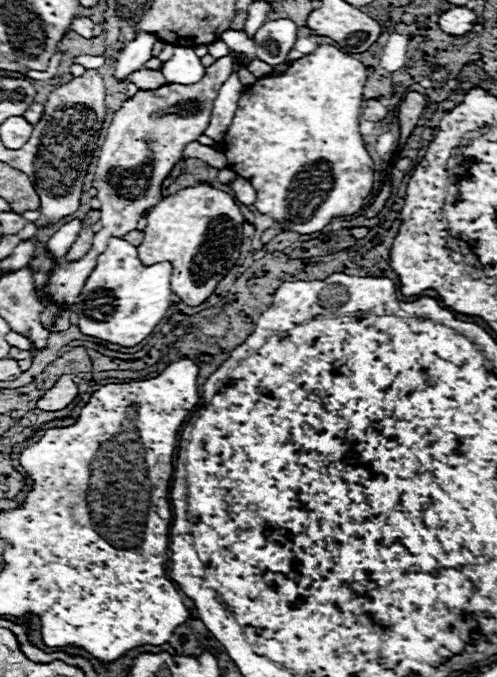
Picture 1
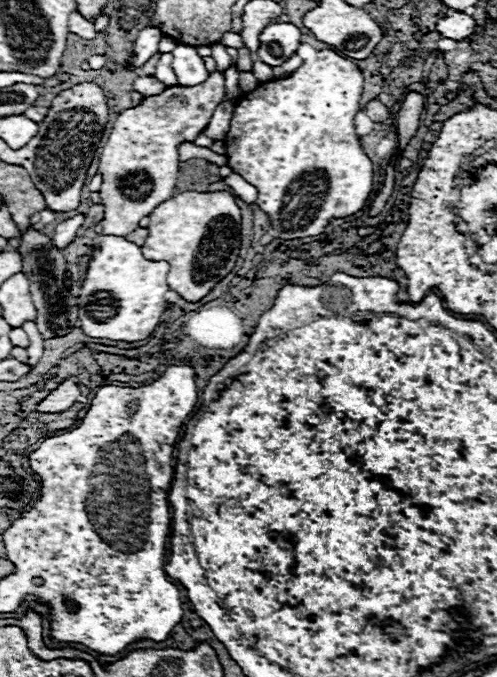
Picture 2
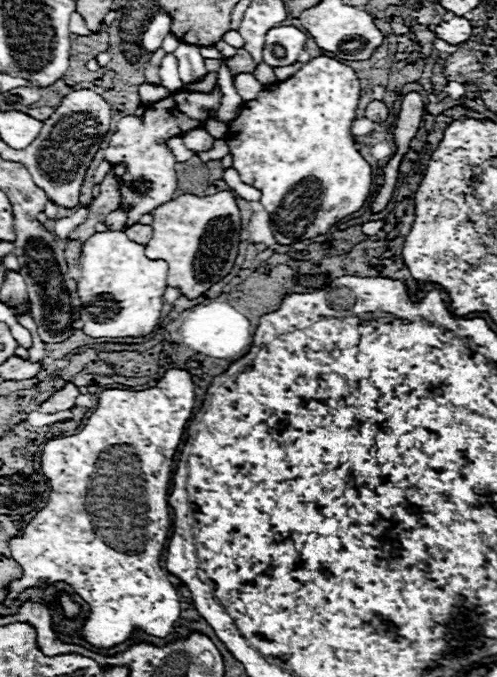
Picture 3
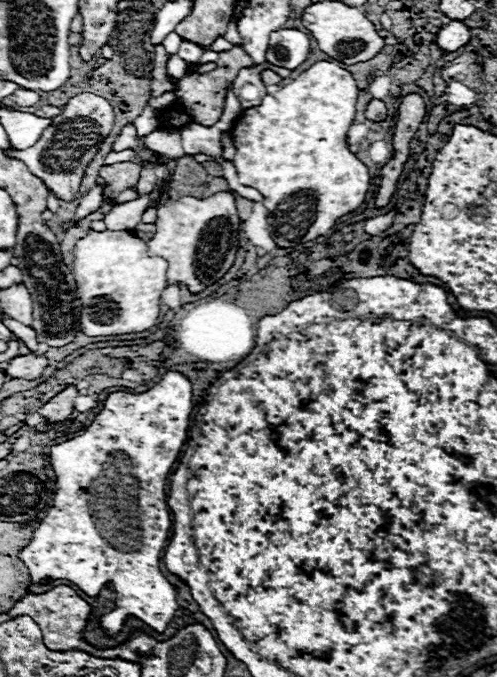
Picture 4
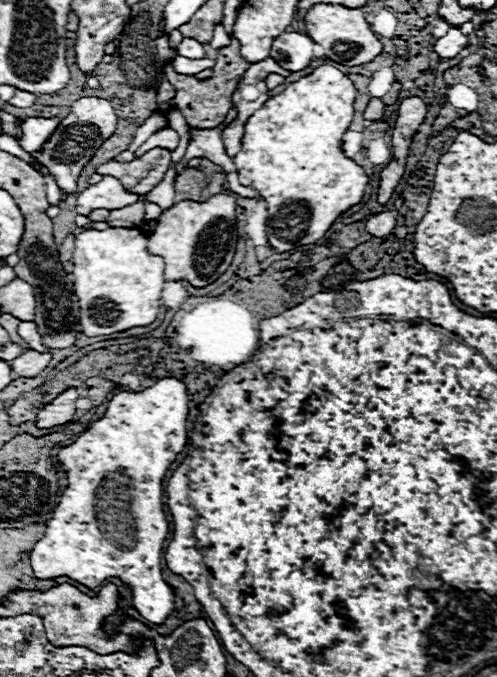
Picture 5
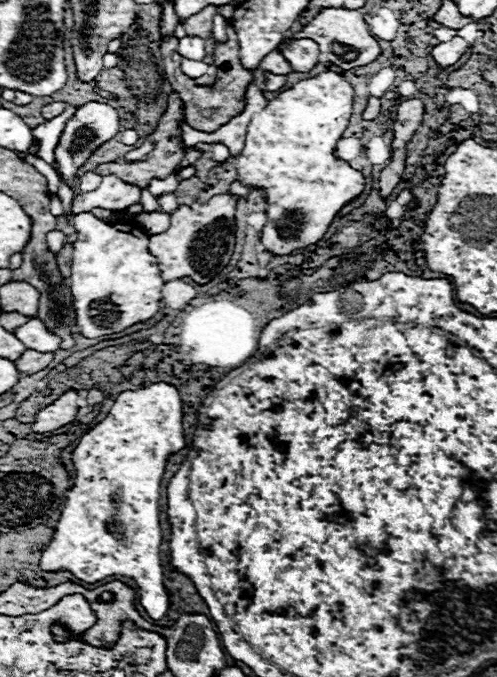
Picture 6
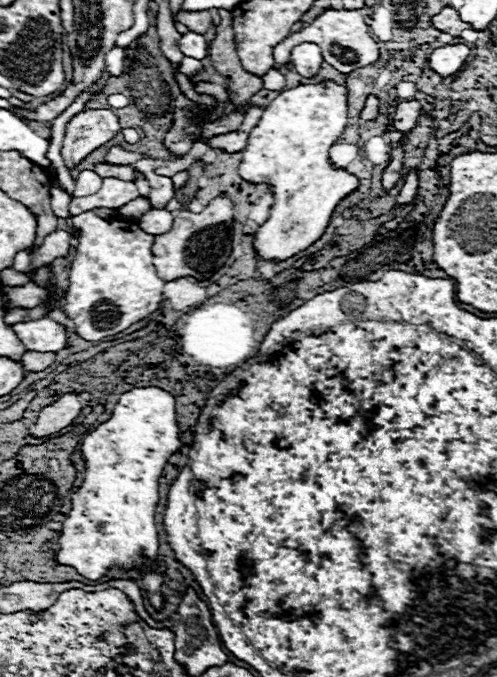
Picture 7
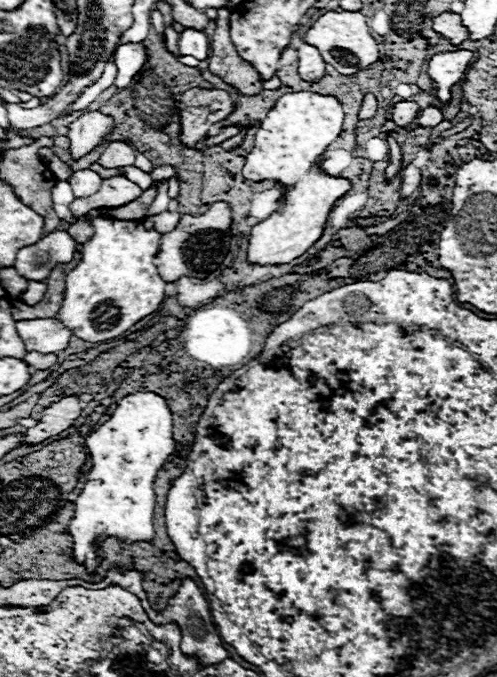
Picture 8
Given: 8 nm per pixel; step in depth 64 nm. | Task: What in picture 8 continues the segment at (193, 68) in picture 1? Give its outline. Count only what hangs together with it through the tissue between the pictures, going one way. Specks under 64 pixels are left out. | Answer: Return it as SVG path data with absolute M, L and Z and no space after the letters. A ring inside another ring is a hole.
M184 28L178 38L178 48L180 48L180 54L194 56L196 60L206 60L210 56L210 42L204 30Z

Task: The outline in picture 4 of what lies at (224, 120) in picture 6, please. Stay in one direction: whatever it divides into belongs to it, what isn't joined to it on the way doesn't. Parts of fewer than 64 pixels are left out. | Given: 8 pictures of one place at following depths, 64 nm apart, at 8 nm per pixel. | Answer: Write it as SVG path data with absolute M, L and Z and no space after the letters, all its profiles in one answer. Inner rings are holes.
M232 46L232 50L228 52L220 52L220 60L216 62L216 70L206 74L198 74L195 72L187 73L184 78L178 80L178 90L176 90L176 98L178 102L184 106L184 110L192 116L194 124L202 124L202 126L214 126L224 110L224 102L226 102L226 90L228 86L234 82L234 78L238 76L238 72L242 68L252 66L252 58L240 48L240 46Z

